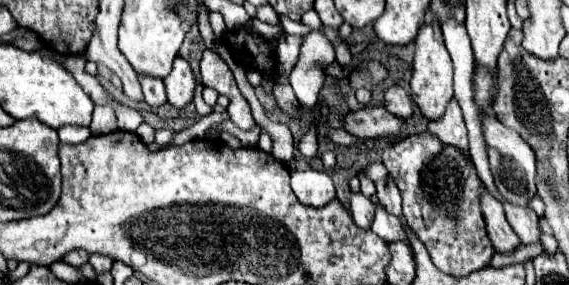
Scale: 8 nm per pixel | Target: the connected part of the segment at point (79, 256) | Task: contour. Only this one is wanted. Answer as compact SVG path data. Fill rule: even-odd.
M72 250L72 252L68 252L62 260L64 262L68 262L68 264L72 264L72 266L82 266L82 264L86 264L88 262L88 252L84 252L84 250Z

